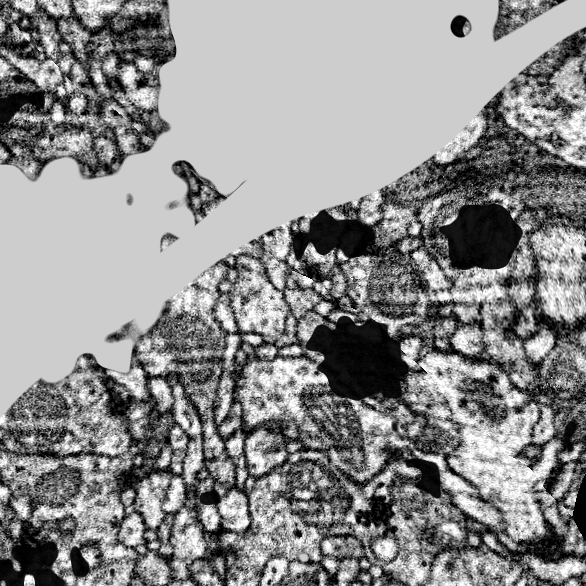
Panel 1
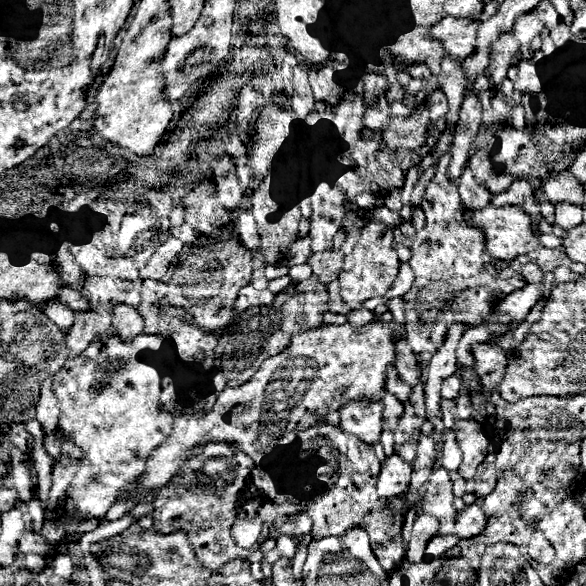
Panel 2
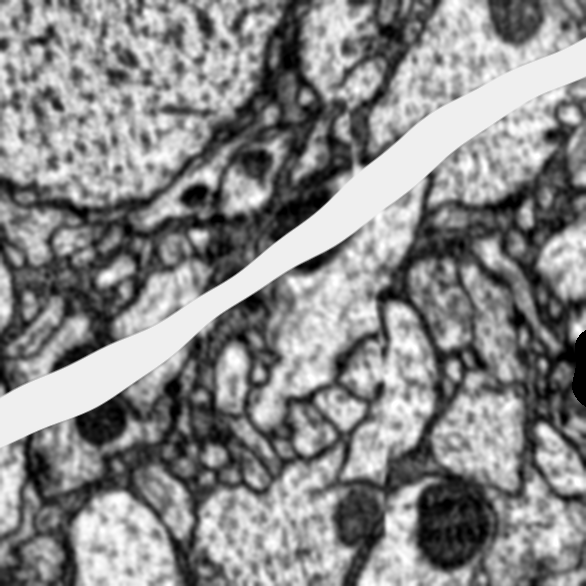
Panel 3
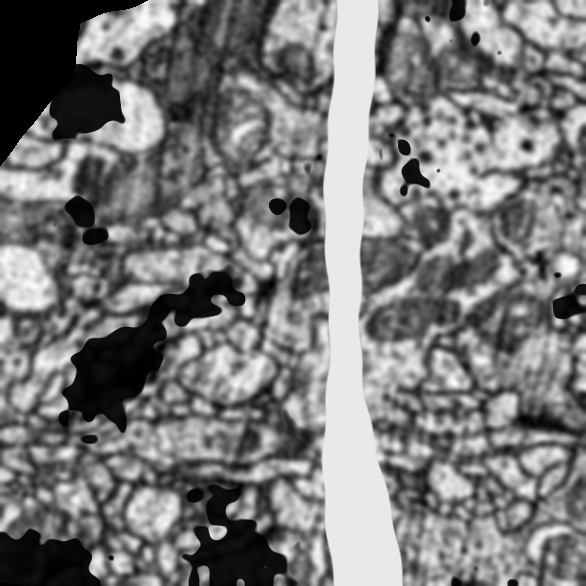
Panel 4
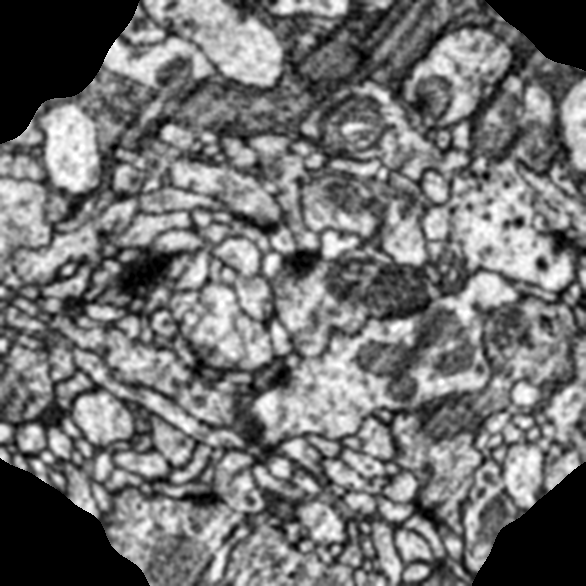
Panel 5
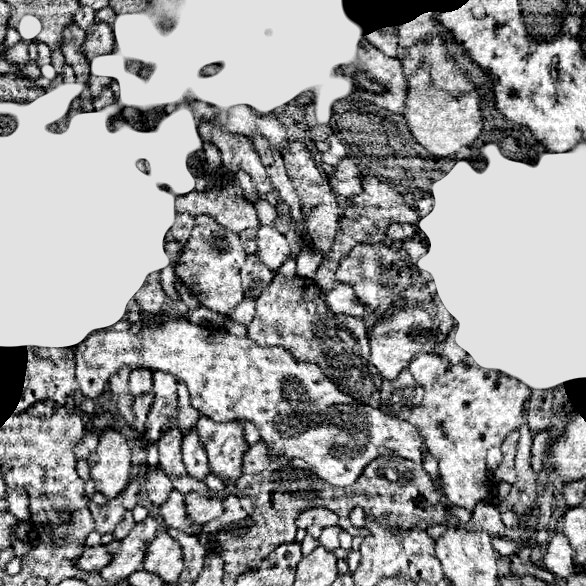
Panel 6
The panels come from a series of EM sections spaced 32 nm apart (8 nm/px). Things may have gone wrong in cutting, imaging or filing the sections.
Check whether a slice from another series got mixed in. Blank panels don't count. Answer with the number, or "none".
3

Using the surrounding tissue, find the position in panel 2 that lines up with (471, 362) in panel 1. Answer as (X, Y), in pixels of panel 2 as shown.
(123, 337)

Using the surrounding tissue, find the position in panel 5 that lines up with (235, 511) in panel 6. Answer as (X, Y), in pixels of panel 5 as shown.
(424, 477)

